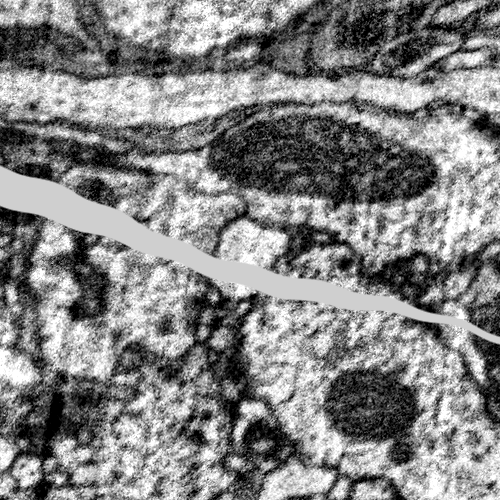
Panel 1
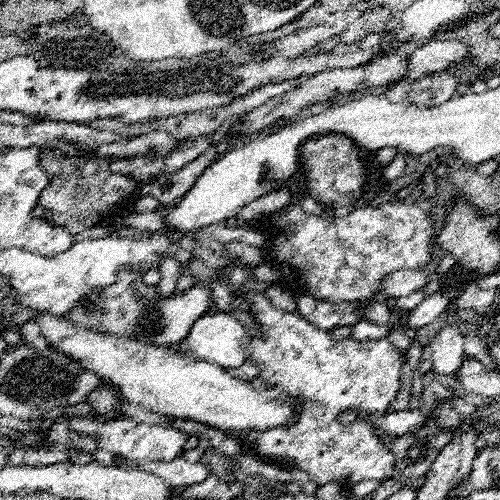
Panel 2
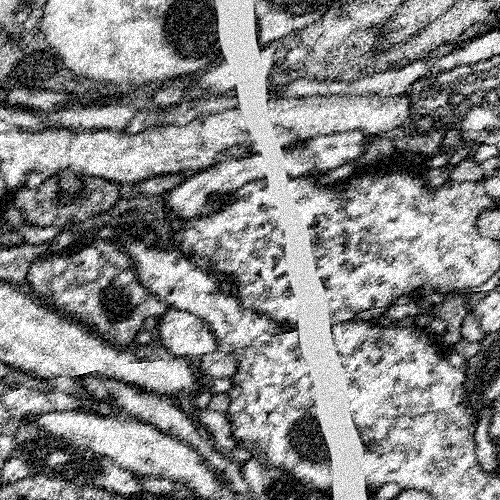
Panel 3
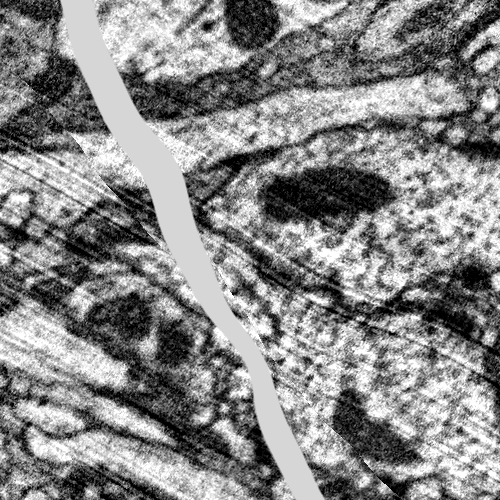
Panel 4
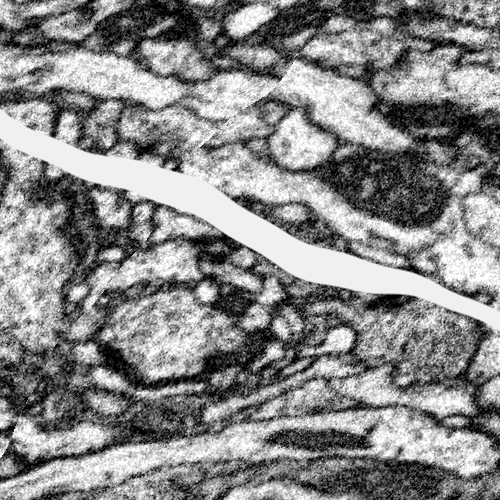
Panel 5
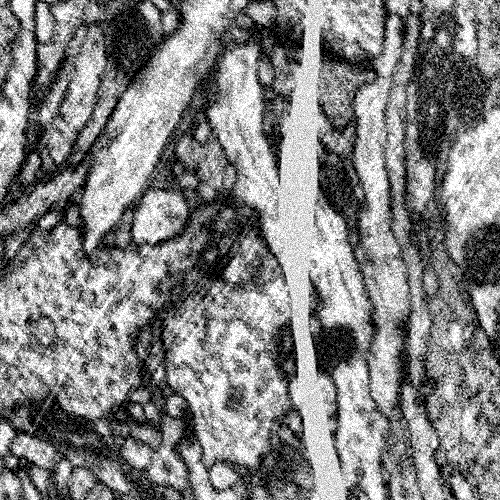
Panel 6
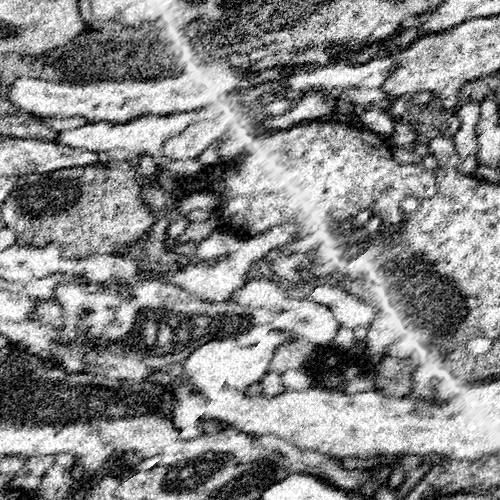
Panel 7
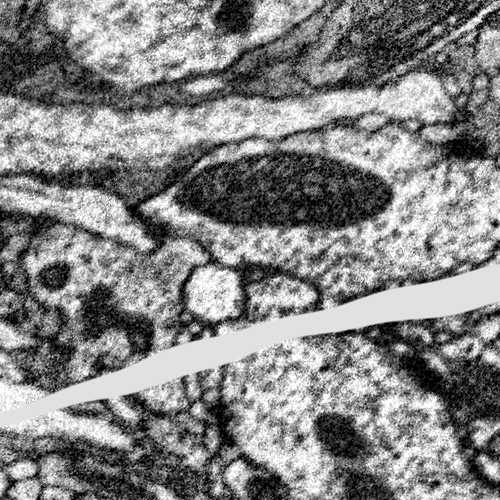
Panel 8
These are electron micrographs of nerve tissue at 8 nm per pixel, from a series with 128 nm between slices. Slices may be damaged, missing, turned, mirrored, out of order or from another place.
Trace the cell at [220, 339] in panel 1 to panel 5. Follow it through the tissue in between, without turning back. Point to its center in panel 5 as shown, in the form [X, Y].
[272, 111]

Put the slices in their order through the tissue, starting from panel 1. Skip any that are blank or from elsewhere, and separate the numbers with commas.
1, 8, 4, 3, 6, 2, 5, 7

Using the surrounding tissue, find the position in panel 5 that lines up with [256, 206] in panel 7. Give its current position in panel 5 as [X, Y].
[242, 318]

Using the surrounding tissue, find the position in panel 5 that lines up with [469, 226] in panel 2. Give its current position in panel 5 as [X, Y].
[16, 300]

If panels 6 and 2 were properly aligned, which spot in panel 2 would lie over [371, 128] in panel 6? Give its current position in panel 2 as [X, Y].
[110, 151]

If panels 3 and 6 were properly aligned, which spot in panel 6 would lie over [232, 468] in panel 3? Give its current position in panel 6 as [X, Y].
[25, 219]

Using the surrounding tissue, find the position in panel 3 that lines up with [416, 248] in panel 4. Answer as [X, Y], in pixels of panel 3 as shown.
[381, 268]

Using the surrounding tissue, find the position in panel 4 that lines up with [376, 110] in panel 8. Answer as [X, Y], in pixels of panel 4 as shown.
[405, 113]

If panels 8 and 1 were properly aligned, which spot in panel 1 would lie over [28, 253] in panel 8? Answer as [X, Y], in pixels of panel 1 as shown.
[52, 231]

